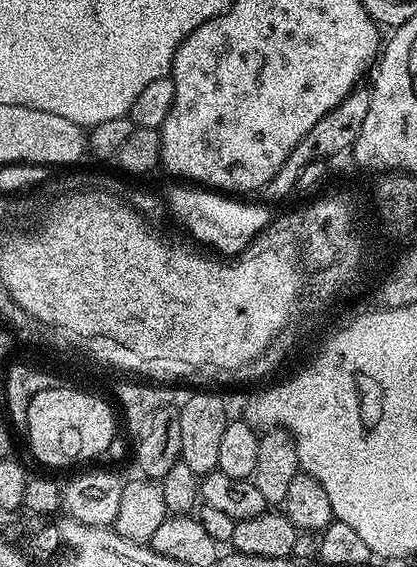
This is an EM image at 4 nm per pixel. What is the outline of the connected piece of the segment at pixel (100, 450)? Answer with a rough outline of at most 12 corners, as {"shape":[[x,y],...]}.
{"shape":[[82,387],[28,403],[25,444],[39,466],[101,458],[114,413]]}

